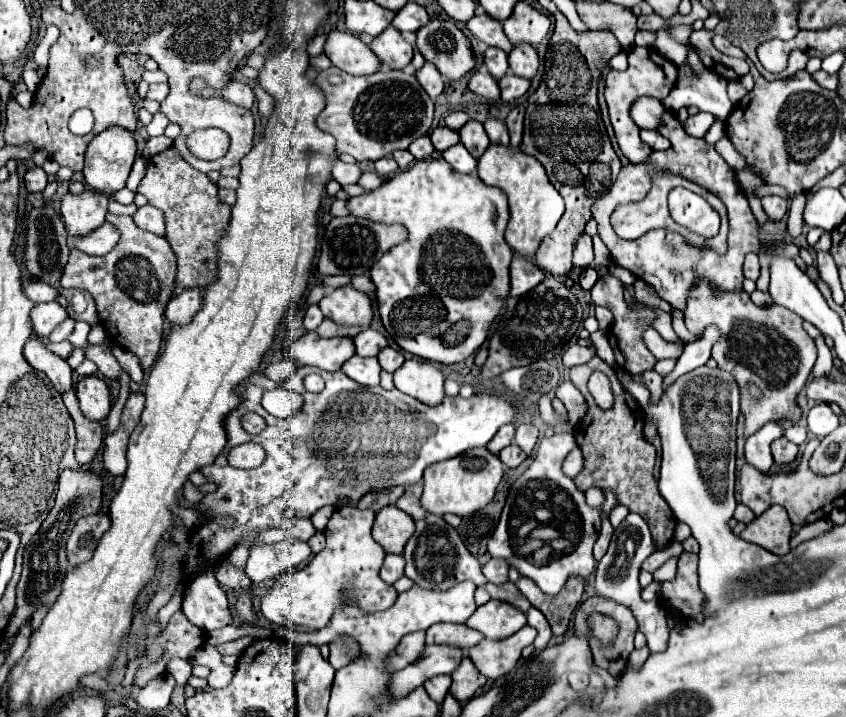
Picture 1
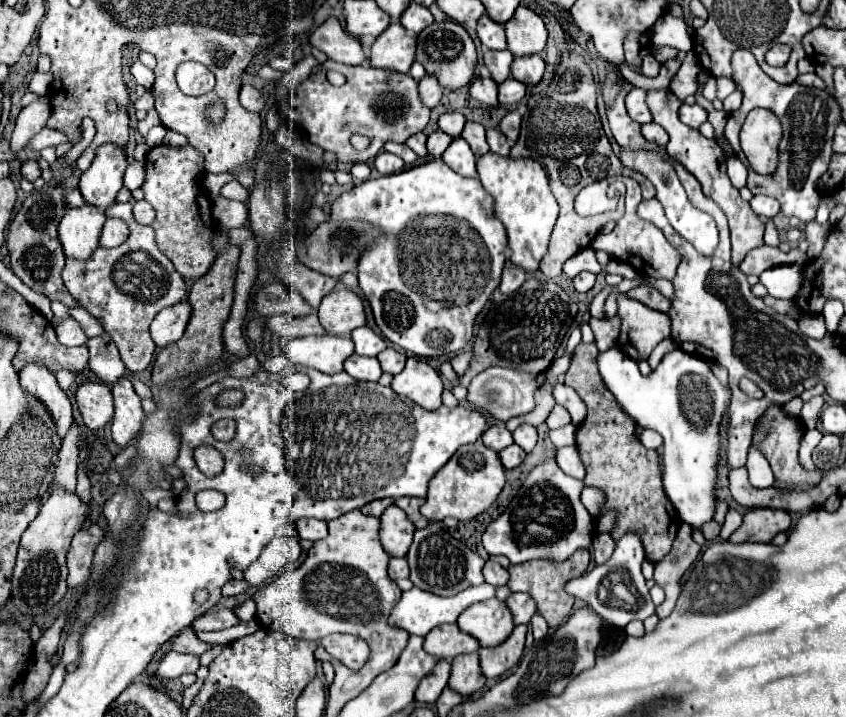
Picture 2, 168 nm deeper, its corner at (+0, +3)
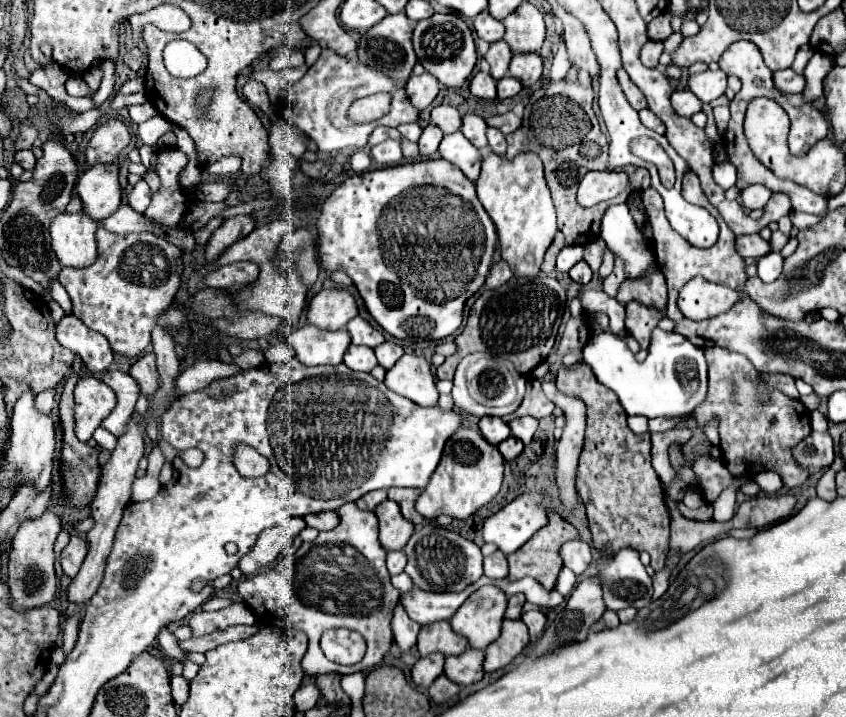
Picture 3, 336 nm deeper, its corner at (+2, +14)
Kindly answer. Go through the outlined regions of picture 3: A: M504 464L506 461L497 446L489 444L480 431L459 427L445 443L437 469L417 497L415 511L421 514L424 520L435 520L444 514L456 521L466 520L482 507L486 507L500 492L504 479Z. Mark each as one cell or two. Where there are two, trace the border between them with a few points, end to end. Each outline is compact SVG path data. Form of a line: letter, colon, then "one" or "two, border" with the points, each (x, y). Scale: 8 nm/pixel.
A: one

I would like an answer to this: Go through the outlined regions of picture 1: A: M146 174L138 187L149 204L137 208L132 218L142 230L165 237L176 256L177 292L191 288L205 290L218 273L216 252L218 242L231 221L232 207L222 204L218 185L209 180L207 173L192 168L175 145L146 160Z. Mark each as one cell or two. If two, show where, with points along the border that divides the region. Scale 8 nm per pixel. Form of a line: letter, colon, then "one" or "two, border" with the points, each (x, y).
A: two, border (149, 204), (154, 205), (164, 216), (164, 236)

